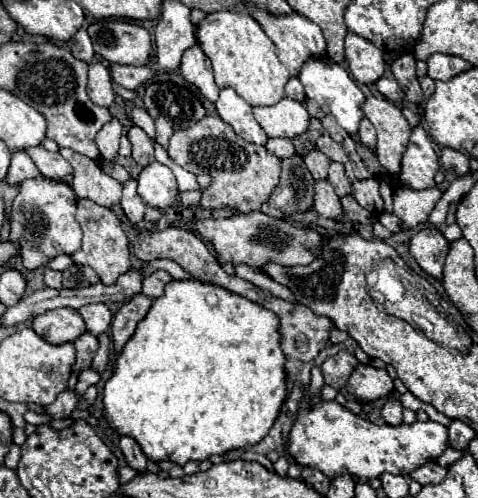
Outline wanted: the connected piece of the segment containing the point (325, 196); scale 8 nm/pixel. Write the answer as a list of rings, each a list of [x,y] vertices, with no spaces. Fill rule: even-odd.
[[[316,181],[314,185],[314,209],[328,219],[338,219],[342,215],[342,205],[334,187],[328,181]]]

